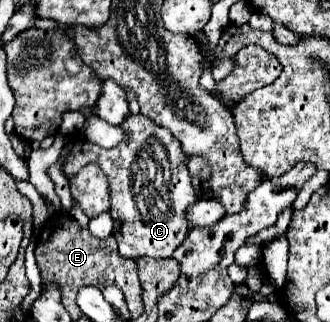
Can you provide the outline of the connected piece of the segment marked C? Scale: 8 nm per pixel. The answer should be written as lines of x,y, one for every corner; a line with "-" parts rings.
130,114
124,120
122,130
128,134
128,138
110,150
100,148
96,144
90,144
90,142
82,140
80,134
74,134
74,138
70,138
72,152
64,162
64,174
70,178
82,166
86,166
90,162
100,164
104,174
110,178
110,196
112,196
110,214
114,218
112,236
118,242
120,254
124,258
144,258
144,256
148,256
148,258
170,258
172,252
184,242
184,238
190,232
186,212
198,200
194,194
194,188
190,184
188,170
184,168
184,152
182,152
180,144
176,142
176,138
172,138
172,134
168,130
160,128
156,122
152,122
150,118
146,118
142,114

